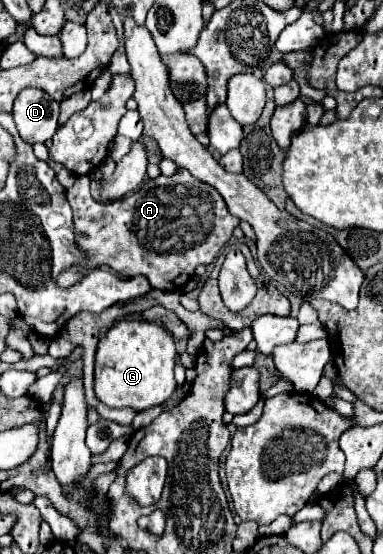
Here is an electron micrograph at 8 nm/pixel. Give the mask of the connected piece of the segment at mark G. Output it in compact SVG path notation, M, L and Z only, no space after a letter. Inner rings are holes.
M119 320L115 322L99 340L95 354L95 394L97 398L111 408L135 408L147 410L151 406L159 406L175 392L177 382L173 376L175 366L175 338L155 322L135 322L135 320Z

